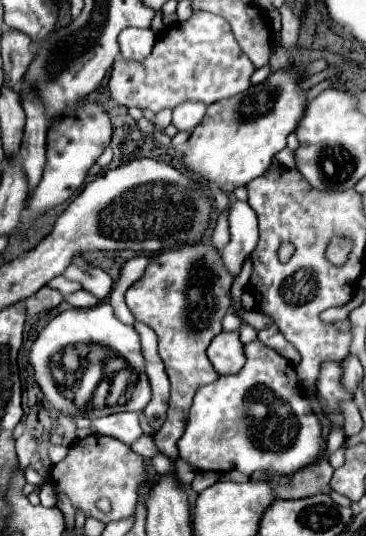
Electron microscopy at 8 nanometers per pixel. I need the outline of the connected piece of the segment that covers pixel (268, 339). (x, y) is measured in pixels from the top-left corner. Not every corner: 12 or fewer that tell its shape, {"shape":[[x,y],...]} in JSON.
{"shape":[[276,325],[258,333],[264,345],[282,357],[300,363],[294,345],[286,341]]}

